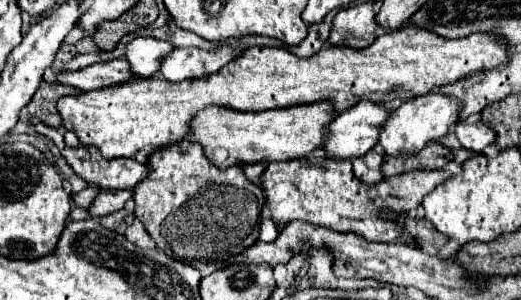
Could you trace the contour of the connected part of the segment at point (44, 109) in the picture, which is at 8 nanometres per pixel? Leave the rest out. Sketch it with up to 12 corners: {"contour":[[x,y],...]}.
{"contour":[[41,81],[27,105],[31,117],[63,127],[57,99],[81,95],[71,85]]}

